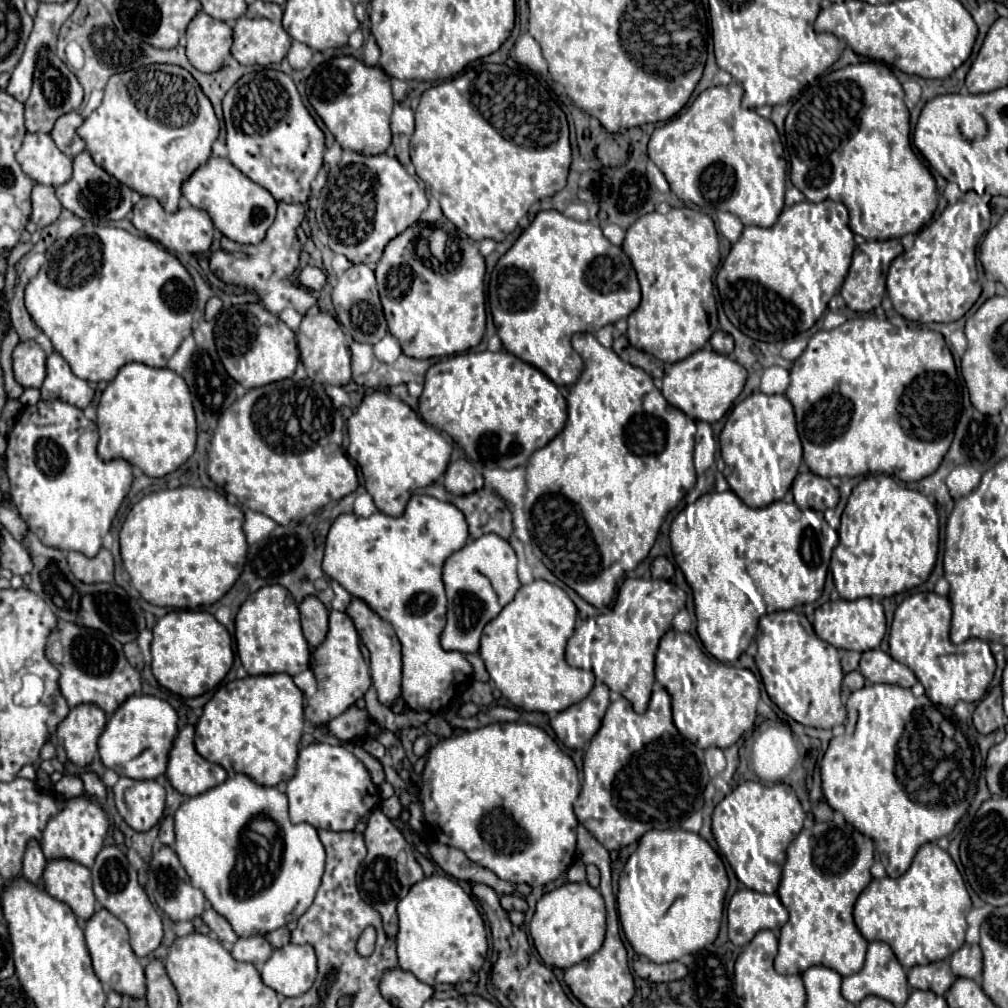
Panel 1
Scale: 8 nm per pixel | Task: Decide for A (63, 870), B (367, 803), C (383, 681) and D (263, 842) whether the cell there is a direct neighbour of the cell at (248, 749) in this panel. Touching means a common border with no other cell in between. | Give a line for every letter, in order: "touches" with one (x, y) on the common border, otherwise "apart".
A: apart
B: touches (296, 764)
C: apart
D: touches (254, 780)

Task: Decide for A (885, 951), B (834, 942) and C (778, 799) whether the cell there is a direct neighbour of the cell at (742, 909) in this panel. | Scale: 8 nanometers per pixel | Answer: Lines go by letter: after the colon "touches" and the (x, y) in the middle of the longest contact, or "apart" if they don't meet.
A: apart
B: touches (784, 908)
C: touches (757, 890)

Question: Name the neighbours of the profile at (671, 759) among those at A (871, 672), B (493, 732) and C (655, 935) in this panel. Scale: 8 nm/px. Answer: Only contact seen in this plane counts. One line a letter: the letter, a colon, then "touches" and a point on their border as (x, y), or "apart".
A: apart
B: touches (574, 803)
C: touches (657, 829)

